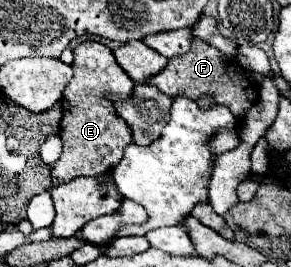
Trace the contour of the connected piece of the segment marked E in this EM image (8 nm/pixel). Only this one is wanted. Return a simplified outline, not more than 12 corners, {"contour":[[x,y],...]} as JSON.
{"contour":[[109,47],[73,49],[53,187],[109,173],[133,143],[105,93],[135,83]]}

